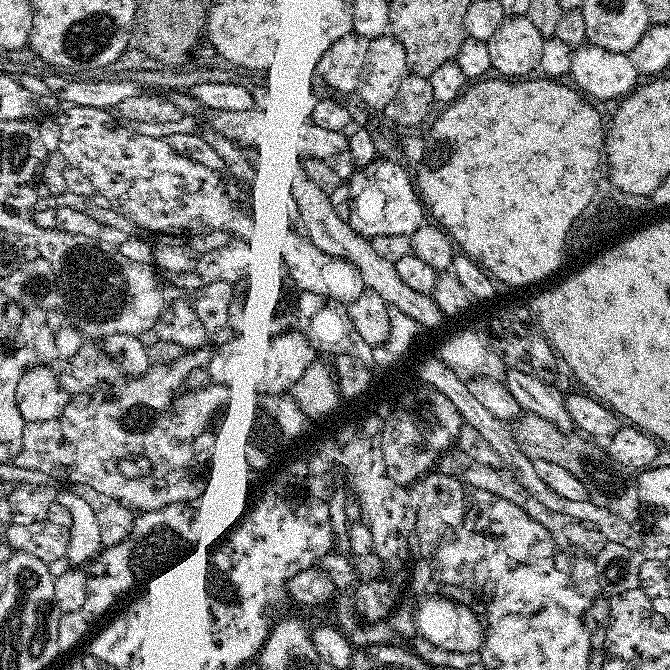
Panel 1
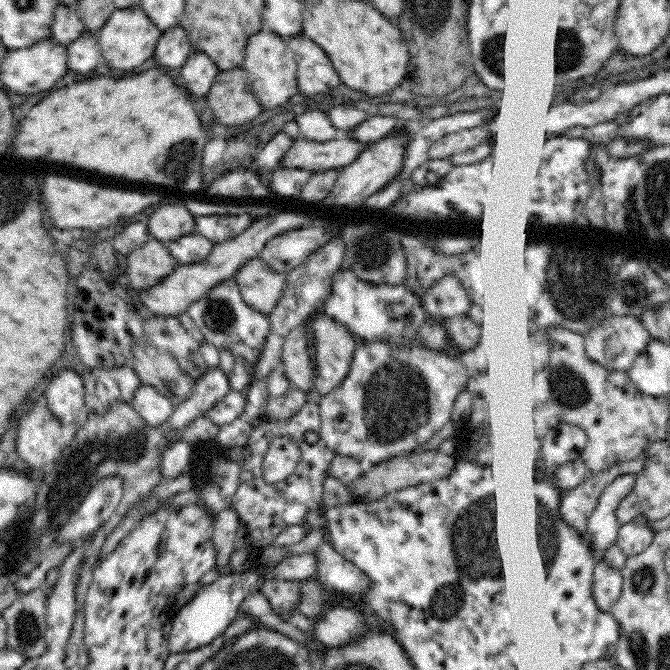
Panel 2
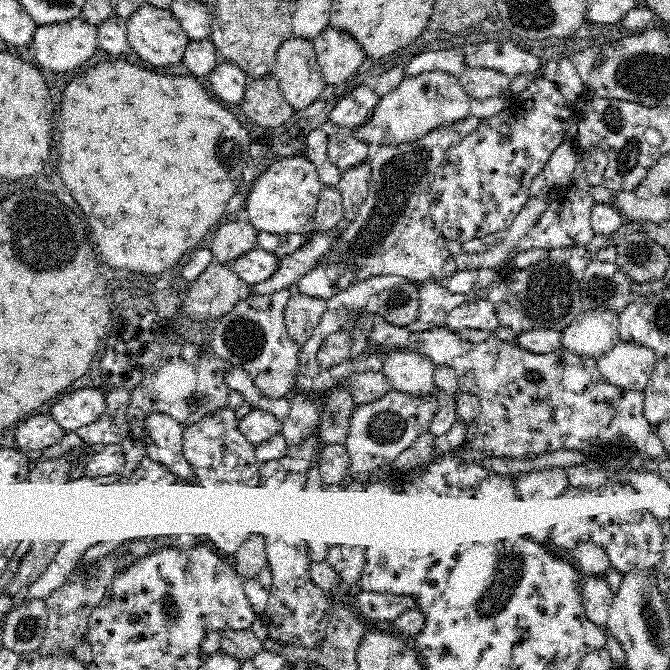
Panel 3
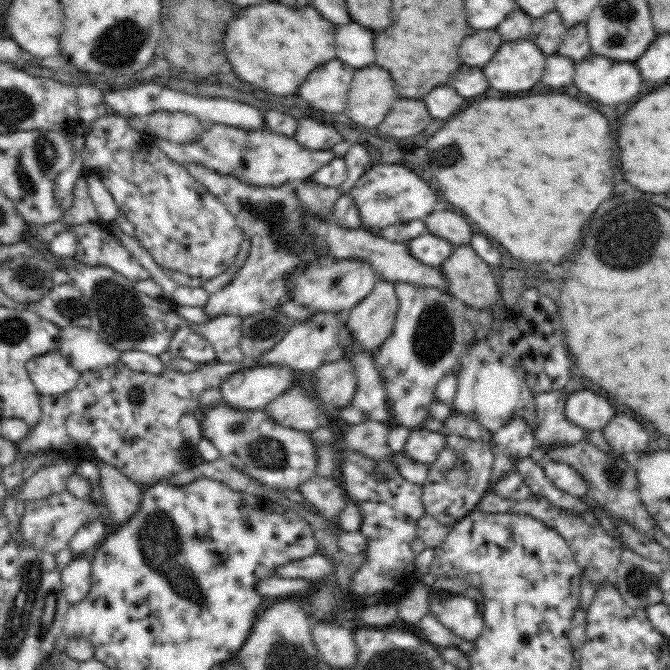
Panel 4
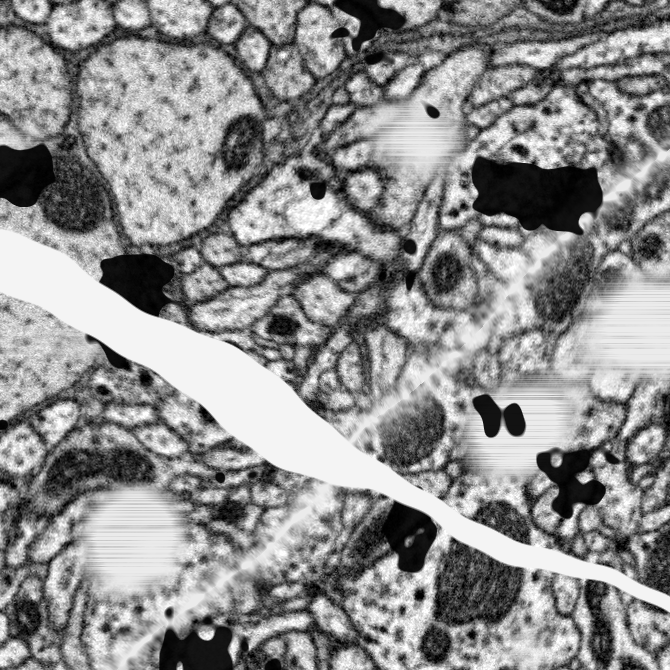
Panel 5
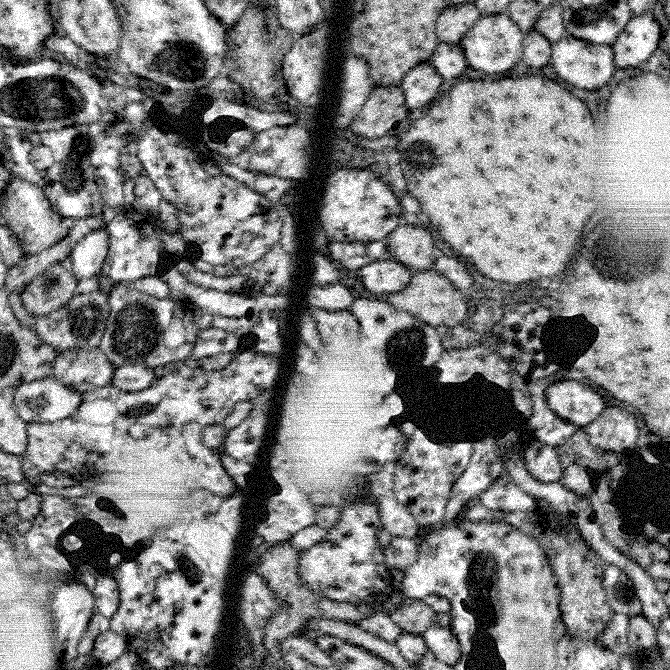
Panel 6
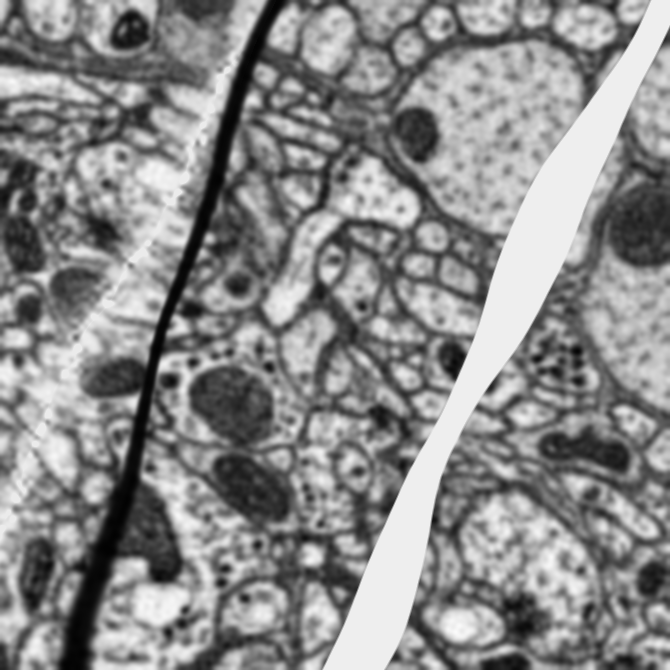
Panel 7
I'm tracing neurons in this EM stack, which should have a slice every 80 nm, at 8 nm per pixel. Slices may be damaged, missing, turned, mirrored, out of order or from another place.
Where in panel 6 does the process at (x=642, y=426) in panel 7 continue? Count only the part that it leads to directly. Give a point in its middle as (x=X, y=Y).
(x=571, y=401)

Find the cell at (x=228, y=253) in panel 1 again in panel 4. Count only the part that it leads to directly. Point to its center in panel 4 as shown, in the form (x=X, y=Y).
(x=272, y=216)

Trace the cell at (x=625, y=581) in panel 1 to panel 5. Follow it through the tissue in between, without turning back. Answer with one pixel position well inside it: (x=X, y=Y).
(x=29, y=619)

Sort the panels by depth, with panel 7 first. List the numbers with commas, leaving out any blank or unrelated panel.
7, 5, 2, 1, 4, 3, 6

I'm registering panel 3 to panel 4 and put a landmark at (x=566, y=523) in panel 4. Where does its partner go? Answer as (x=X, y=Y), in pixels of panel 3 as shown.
(x=103, y=564)

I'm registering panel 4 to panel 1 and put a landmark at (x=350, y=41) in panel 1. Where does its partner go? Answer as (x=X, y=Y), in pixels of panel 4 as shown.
(x=333, y=64)

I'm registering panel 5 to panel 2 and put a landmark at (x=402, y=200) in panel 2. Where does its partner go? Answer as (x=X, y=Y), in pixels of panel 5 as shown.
(x=466, y=153)

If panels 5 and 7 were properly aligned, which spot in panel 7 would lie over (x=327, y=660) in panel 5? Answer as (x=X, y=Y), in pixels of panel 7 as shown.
(x=295, y=605)

